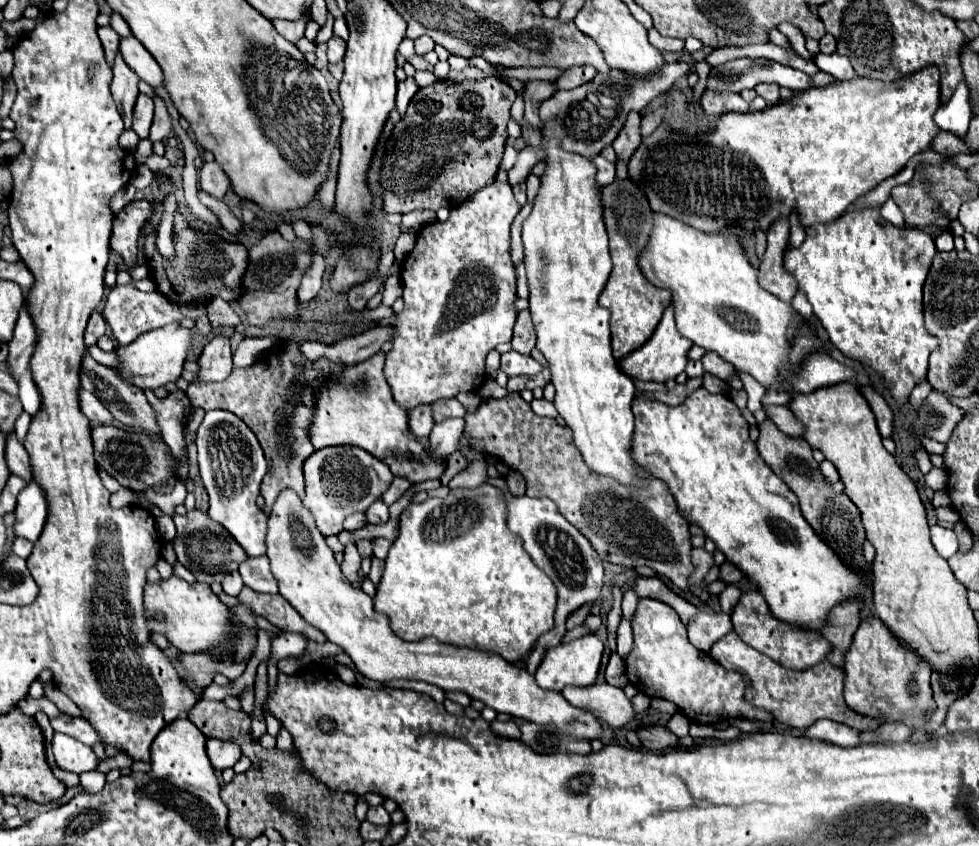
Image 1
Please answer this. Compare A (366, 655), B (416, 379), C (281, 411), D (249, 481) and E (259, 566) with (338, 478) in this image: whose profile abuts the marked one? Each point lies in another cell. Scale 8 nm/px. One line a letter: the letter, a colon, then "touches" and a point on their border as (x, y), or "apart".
A: touches (313, 519)
B: apart
C: touches (303, 474)
D: apart
E: apart

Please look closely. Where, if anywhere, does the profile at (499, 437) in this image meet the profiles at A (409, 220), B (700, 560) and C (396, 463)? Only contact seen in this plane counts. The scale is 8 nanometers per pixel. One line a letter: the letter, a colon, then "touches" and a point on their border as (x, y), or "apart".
A: apart
B: touches (692, 565)
C: apart

